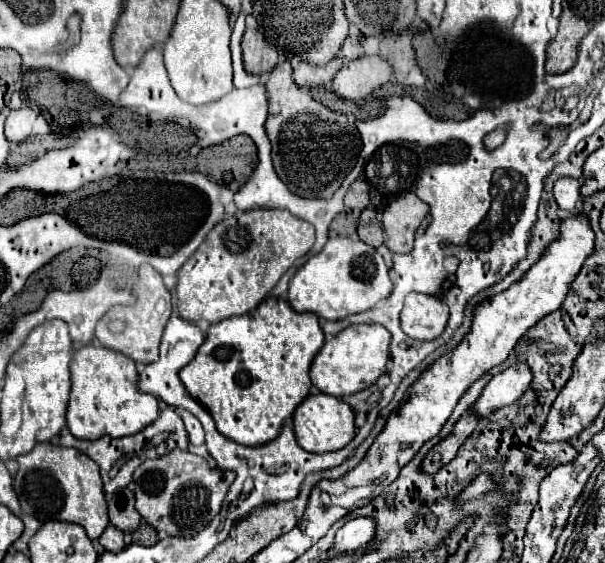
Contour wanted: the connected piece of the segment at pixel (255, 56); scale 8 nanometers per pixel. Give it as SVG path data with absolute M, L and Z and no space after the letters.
M246 29L242 39L242 53L248 73L272 71L280 61L278 51L264 39L258 29Z

